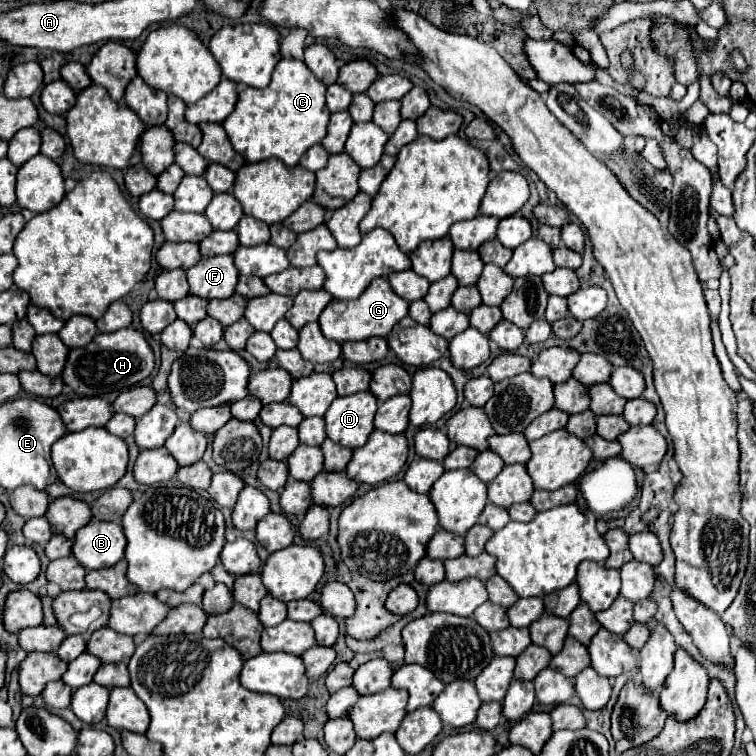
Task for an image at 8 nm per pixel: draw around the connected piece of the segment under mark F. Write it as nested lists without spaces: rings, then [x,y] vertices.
[[[203,256],[187,270],[191,294],[201,298],[229,298],[235,292],[239,272],[233,256]]]

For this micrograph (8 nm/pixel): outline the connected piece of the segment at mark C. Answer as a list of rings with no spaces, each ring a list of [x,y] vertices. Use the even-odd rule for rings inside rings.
[[[285,58],[277,64],[267,88],[245,88],[237,106],[223,122],[233,148],[247,160],[259,162],[279,158],[287,166],[297,166],[301,156],[319,144],[327,132],[329,116],[325,106],[327,86],[307,68],[303,60]]]

